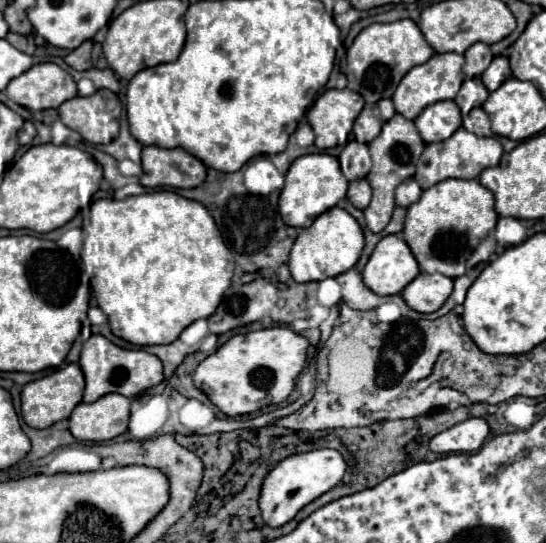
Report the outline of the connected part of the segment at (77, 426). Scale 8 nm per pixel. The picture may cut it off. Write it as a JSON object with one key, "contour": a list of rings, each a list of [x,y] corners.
{"contour":[[[117,392],[101,396],[91,404],[81,402],[69,418],[69,430],[77,440],[85,442],[111,440],[127,430],[129,406],[131,400]]]}

